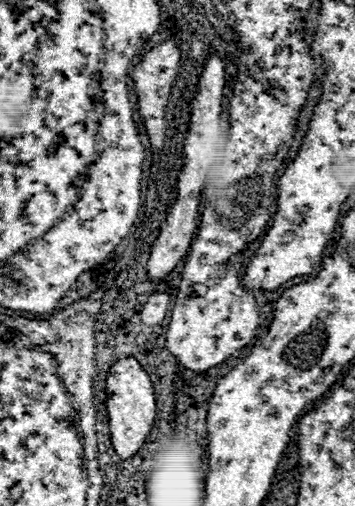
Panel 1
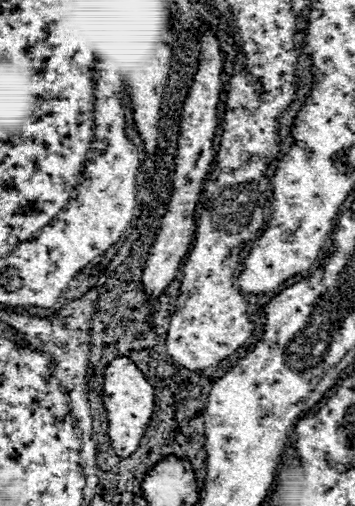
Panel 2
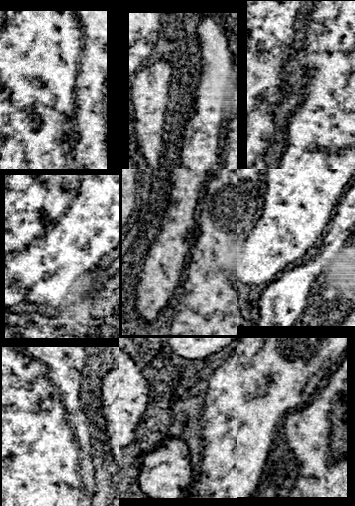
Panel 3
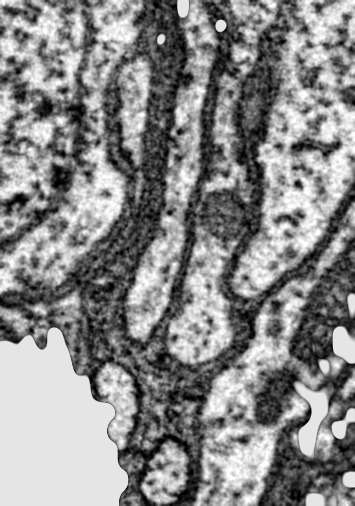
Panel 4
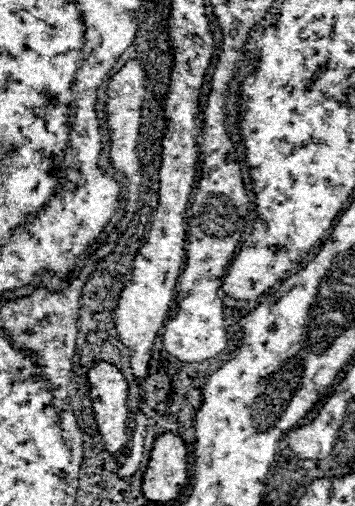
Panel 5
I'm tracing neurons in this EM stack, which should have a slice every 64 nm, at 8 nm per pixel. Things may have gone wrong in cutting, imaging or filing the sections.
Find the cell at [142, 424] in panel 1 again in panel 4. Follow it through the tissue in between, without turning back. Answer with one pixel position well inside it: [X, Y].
[117, 395]

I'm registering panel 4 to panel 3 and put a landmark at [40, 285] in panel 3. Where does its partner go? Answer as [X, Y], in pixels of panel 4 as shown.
[35, 279]

